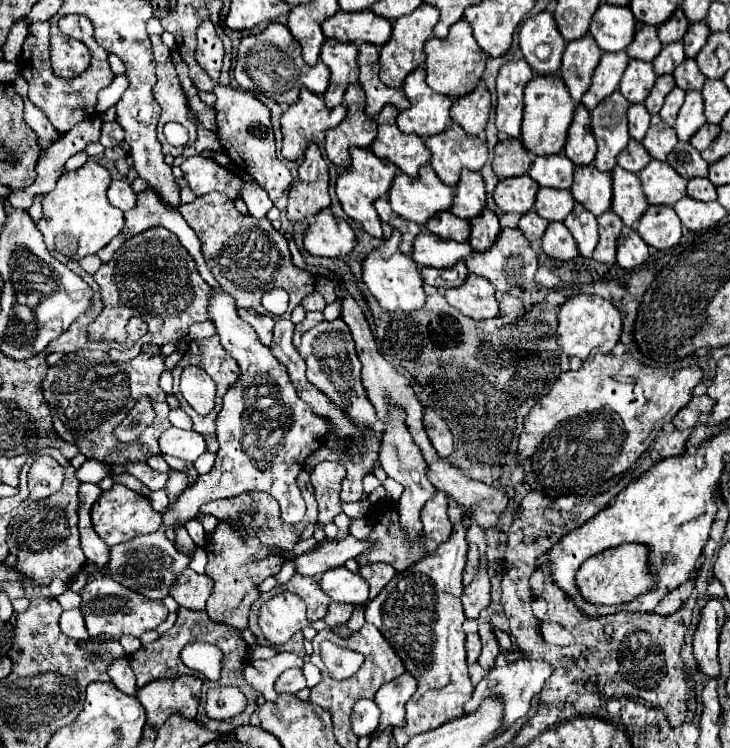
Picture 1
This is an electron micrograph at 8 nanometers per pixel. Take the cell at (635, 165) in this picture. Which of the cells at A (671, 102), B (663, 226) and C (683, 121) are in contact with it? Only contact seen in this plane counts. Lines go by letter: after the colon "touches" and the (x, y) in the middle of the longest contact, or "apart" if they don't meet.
A: apart
B: apart
C: apart

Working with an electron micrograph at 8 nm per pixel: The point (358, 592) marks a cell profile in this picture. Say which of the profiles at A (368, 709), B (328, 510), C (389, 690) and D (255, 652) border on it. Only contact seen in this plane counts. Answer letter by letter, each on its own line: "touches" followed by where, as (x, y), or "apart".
A: apart
B: apart
C: apart
D: apart

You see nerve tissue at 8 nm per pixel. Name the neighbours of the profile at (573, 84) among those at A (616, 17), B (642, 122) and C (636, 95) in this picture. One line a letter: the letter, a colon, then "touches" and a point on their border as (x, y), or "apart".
A: touches (595, 42)
B: apart
C: apart

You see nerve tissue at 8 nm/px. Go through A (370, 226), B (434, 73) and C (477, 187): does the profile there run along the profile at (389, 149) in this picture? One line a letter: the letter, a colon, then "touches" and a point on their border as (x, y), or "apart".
A: touches (383, 157)
B: apart
C: apart

